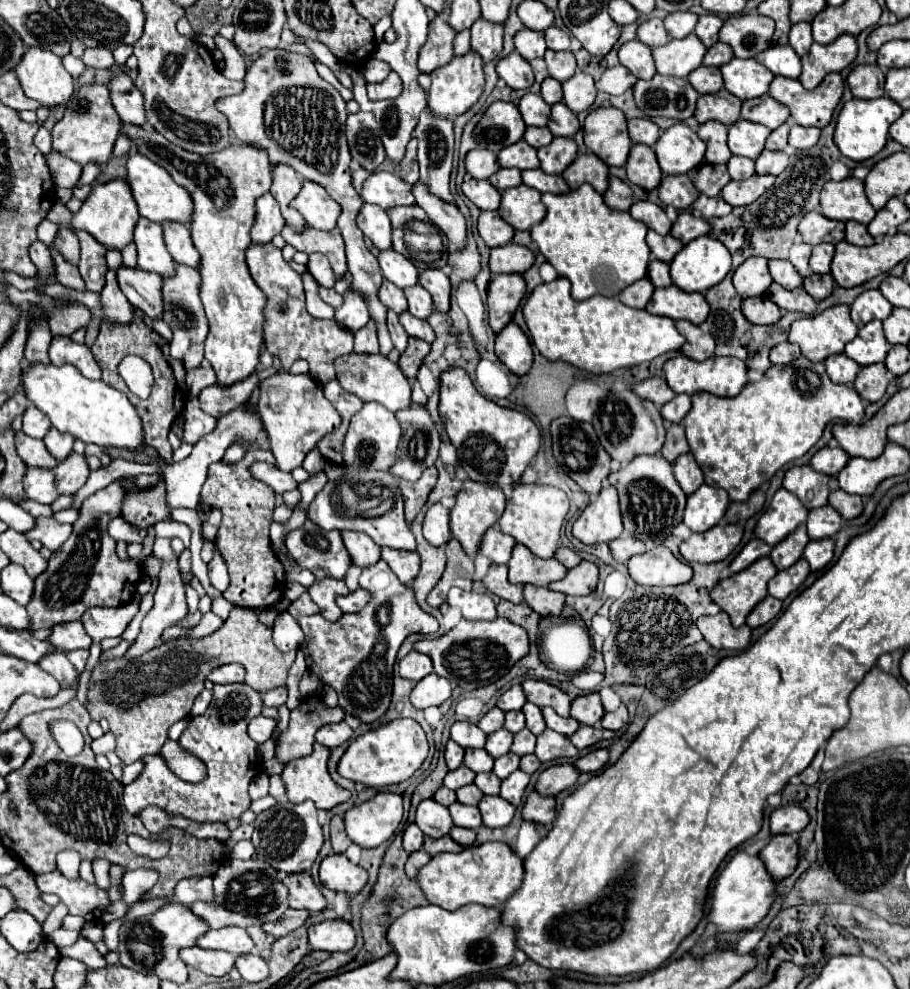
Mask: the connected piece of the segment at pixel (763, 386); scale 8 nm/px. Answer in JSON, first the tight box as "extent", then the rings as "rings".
{"extent":[683,357,865,501],"rings":[[[799,357],[789,365],[771,365],[759,381],[747,383],[735,397],[723,399],[711,393],[695,393],[691,401],[691,411],[683,419],[691,453],[705,475],[705,483],[725,489],[733,501],[749,499],[751,491],[769,481],[783,465],[803,457],[821,439],[823,429],[831,419],[861,423],[865,413],[861,397],[853,387],[833,383],[821,361],[813,363],[805,357]]]}

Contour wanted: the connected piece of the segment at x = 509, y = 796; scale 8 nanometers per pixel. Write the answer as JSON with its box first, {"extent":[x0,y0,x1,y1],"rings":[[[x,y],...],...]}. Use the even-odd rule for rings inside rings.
{"extent":[499,769,529,807],"rings":[[[517,769],[517,771],[513,771],[513,773],[503,781],[499,795],[501,795],[503,799],[507,799],[511,805],[517,807],[517,805],[521,803],[521,797],[523,797],[523,791],[525,791],[527,783],[529,783],[529,775]]]}

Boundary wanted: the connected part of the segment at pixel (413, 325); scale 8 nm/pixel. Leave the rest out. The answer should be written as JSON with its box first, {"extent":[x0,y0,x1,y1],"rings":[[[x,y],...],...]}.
{"extent":[399,311,435,343],"rings":[[[403,311],[399,315],[399,323],[403,325],[403,329],[413,335],[413,337],[419,337],[419,339],[425,339],[427,343],[431,343],[435,339],[435,333],[431,329],[431,325],[425,321],[425,319],[417,319],[413,317],[409,311]]]}

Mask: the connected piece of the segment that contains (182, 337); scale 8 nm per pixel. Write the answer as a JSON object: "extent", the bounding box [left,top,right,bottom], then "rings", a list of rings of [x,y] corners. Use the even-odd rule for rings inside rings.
{"extent":[161,263,207,359],"rings":[[[175,263],[175,275],[163,279],[163,317],[161,319],[173,331],[173,339],[171,339],[173,359],[183,359],[183,355],[187,353],[191,345],[203,343],[207,337],[207,317],[201,307],[197,283],[199,283],[197,269],[181,265],[181,263]]]}

